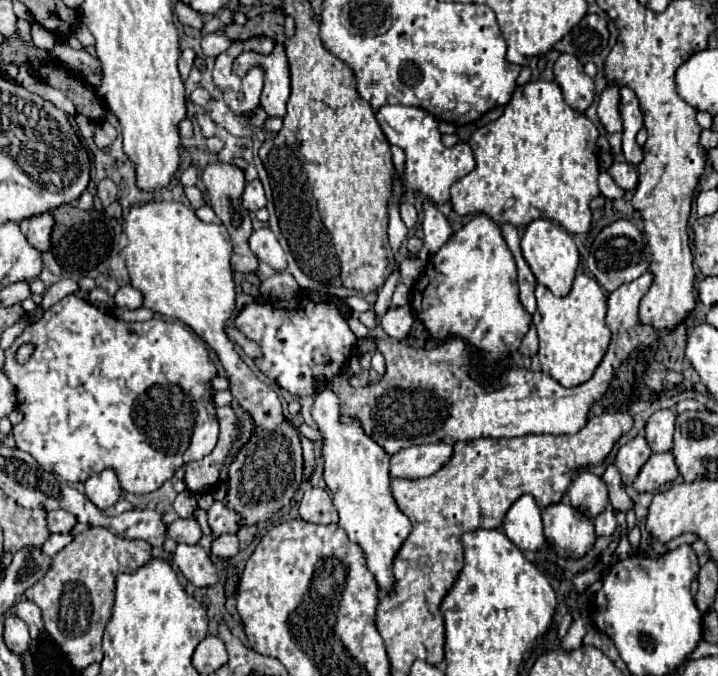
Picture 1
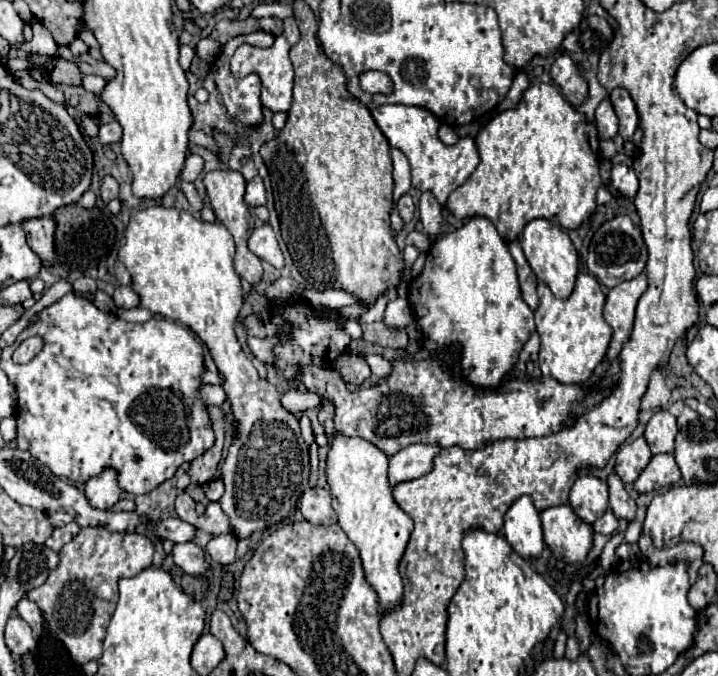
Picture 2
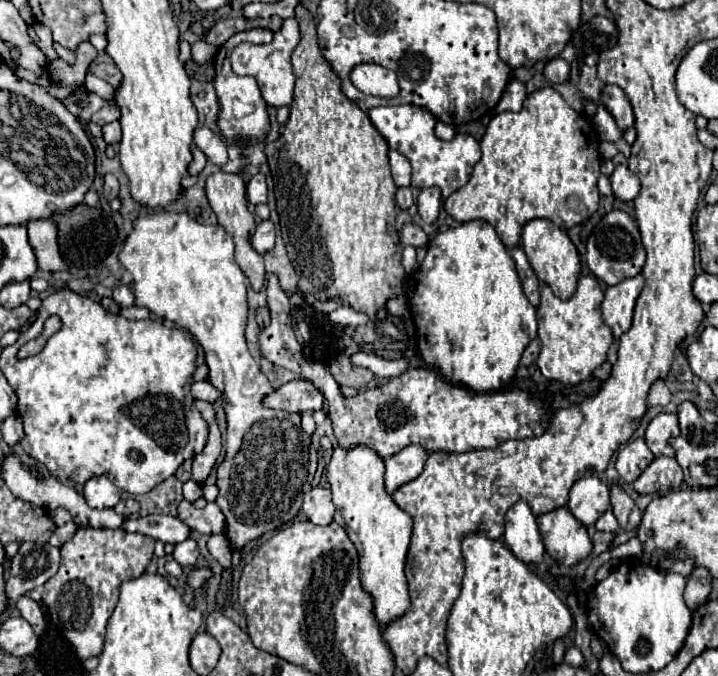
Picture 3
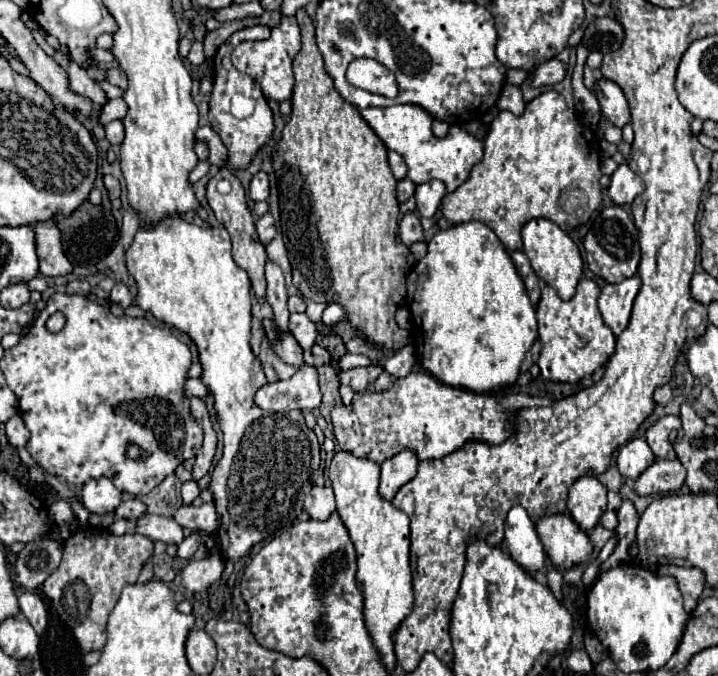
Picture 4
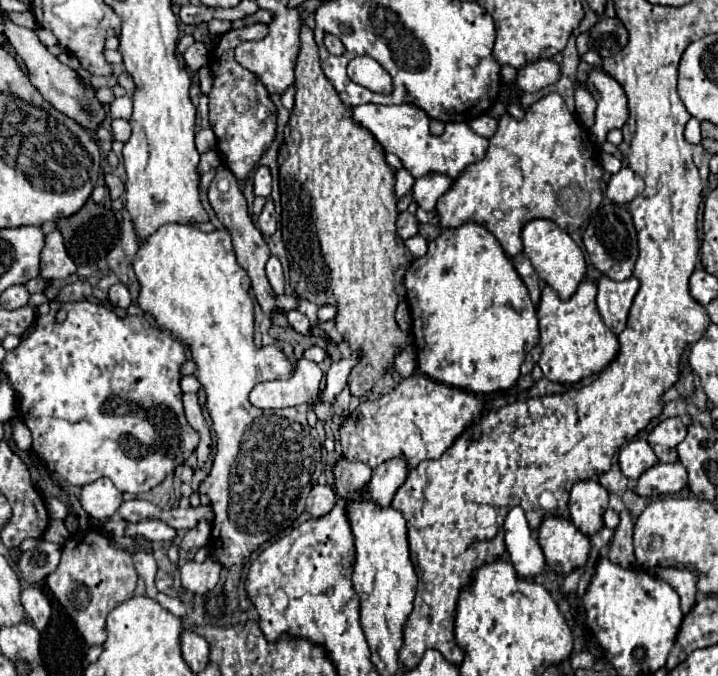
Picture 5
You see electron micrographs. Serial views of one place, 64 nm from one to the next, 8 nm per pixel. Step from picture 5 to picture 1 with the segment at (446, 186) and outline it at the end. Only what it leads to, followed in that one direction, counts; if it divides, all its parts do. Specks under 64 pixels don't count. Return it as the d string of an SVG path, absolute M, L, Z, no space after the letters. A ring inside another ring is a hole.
M432 202L424 204L424 244L418 258L426 261L426 258L432 256L432 252L438 252L452 236L452 228L448 224L448 220L436 210L436 206Z

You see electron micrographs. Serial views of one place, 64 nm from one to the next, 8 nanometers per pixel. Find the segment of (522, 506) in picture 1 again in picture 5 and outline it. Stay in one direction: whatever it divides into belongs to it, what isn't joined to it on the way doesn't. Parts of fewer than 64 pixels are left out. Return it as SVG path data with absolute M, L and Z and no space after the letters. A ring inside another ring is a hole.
M520 506L512 508L504 522L506 530L506 550L508 558L514 564L520 578L532 578L542 572L544 568L544 552L538 540L528 526L524 510Z

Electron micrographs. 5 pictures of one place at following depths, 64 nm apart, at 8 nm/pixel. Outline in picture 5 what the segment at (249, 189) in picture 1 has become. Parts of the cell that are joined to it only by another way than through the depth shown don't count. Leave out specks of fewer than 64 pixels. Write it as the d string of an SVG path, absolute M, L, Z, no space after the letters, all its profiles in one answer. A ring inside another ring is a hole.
M260 166L260 168L254 172L254 196L268 198L268 196L270 196L270 182L272 182L272 176L270 176L268 168Z

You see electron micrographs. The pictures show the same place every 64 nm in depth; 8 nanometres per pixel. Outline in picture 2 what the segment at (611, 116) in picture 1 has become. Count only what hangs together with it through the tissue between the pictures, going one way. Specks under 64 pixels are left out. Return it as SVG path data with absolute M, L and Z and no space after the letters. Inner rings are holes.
M604 98L600 102L600 106L596 108L596 126L602 138L614 138L618 134L618 120L616 120L616 112L612 108L612 102L608 98Z

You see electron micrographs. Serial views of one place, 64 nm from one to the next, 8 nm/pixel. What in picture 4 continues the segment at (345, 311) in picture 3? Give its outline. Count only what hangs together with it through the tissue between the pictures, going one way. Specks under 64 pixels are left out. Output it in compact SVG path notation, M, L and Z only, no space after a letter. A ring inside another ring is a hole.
M330 304L322 314L322 322L332 326L332 324L338 324L338 322L348 322L348 316L346 316L346 312L340 304Z

